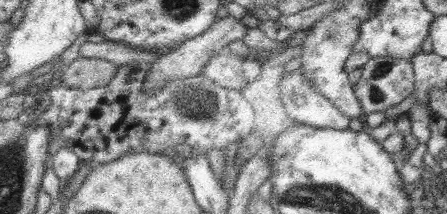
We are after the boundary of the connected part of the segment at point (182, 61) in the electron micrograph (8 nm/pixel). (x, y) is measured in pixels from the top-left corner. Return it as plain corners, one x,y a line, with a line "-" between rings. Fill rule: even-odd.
226,16
213,22
213,24
203,31
200,35
190,39
185,39
180,46
175,47
172,51
164,51
156,61
153,61
148,68
141,89
154,90
160,89
165,83
173,79
184,79
201,73
201,69
208,63
208,60
218,54
220,51
226,50
226,45
231,41
242,39
247,25
240,19

